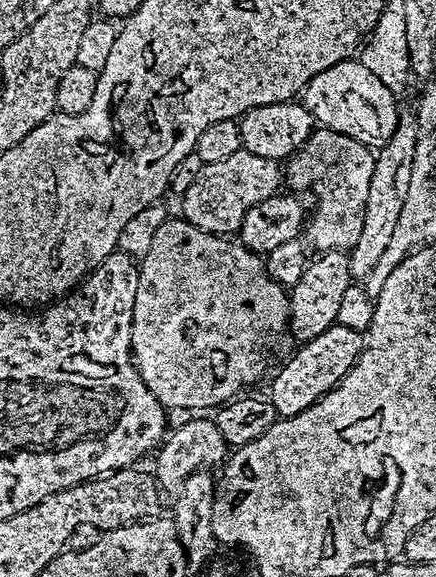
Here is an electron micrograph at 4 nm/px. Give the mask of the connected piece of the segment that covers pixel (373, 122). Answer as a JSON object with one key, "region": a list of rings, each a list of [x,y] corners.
{"region":[[[348,59],[329,67],[329,71],[321,71],[321,75],[313,75],[313,79],[309,79],[302,91],[301,104],[310,111],[316,126],[349,135],[368,147],[381,147],[391,138],[393,131],[397,131],[399,122],[401,105],[400,102],[395,102],[391,92],[392,86],[381,83],[381,79],[377,79],[377,75],[373,75],[373,71],[369,71],[369,67],[365,67],[362,60]]]}

